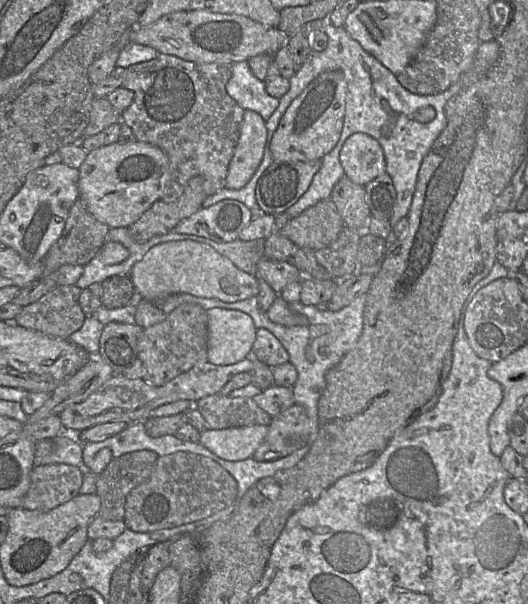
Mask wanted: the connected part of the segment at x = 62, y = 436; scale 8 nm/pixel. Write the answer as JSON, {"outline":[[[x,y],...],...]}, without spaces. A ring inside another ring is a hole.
{"outline":[[[63,430],[56,437],[54,442],[56,450],[50,456],[40,460],[40,464],[70,464],[78,467],[83,476],[92,472],[83,462],[82,442],[79,440],[80,431]]]}

